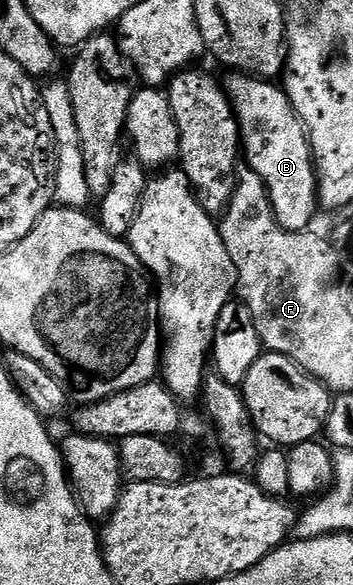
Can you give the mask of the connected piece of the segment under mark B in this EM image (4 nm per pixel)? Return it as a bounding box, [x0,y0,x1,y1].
[225,72,317,232]

